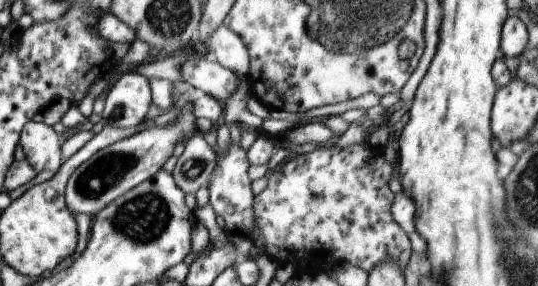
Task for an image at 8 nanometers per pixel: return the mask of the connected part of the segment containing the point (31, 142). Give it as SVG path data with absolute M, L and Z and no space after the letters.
M31 120L24 125L20 145L30 167L40 173L44 170L56 173L63 163L61 157L62 137L44 123Z

